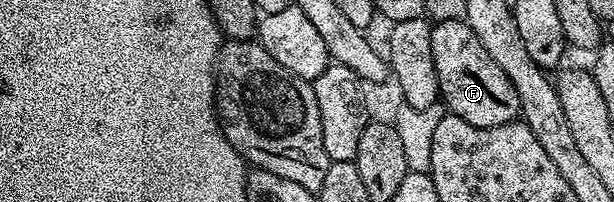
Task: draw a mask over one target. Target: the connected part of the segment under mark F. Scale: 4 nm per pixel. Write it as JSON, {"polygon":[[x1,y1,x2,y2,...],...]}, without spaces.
{"polygon":[[464,20,435,23,430,36,430,52,434,52,434,72,438,72,440,98,451,113,478,128,494,128,520,118,518,92,514,92,514,84,510,84,506,72,490,60,490,52,482,48,482,40,474,36]]}

